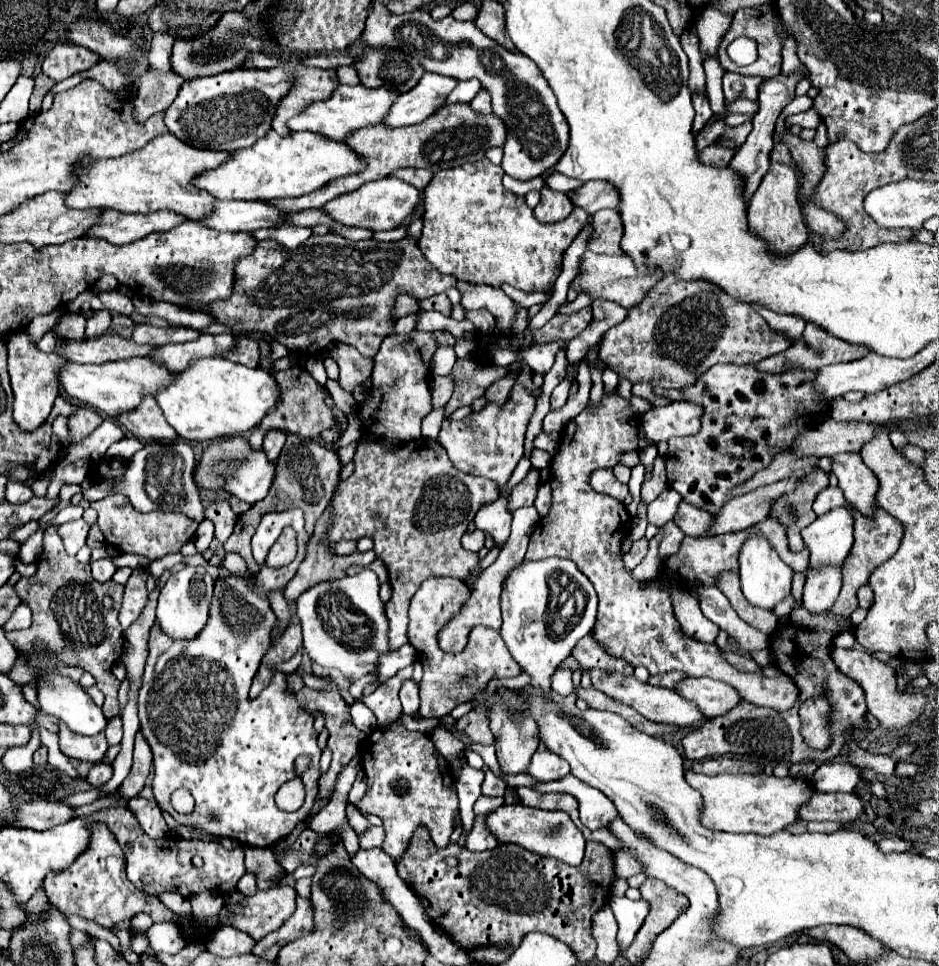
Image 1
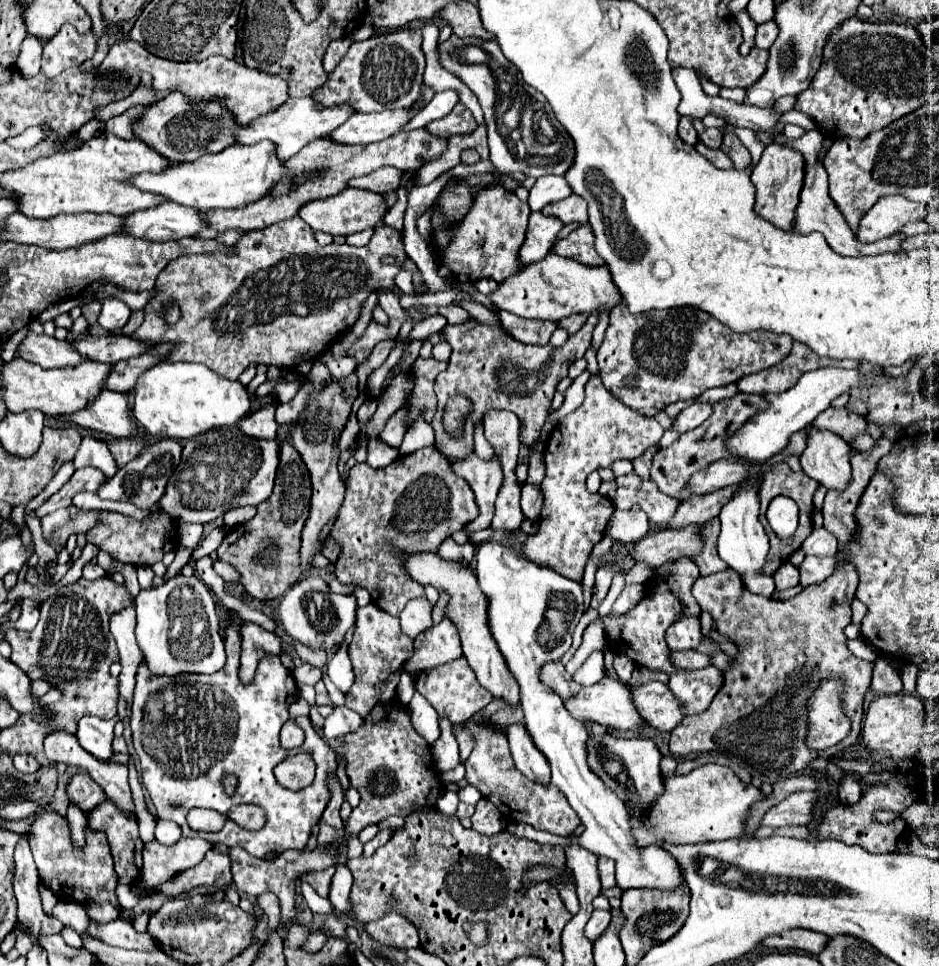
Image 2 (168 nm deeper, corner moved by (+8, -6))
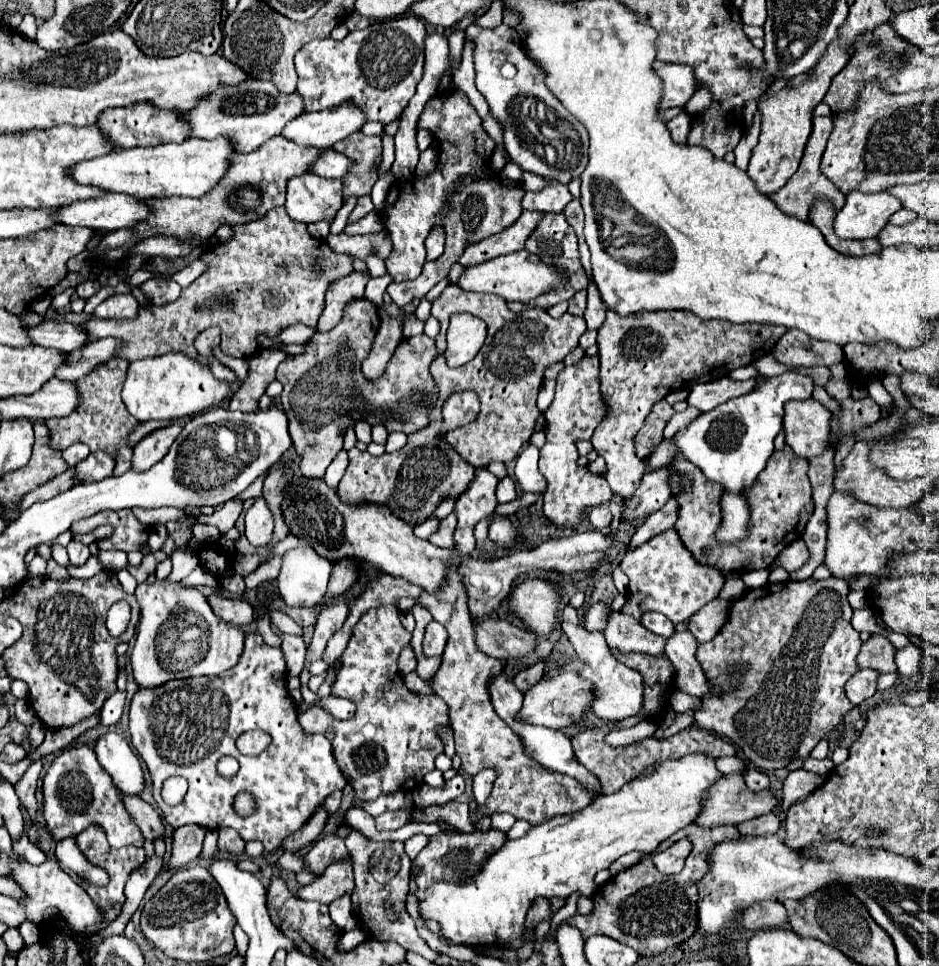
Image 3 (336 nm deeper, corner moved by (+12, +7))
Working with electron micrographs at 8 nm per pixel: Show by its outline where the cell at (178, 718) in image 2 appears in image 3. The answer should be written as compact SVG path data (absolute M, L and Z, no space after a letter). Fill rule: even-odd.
M258 633L246 635L244 640L244 652L238 660L238 664L230 670L226 670L222 676L196 676L186 680L170 680L164 686L158 688L138 688L138 692L132 698L130 704L130 738L132 746L136 748L138 756L144 760L150 778L152 778L152 794L162 810L162 816L168 826L178 828L184 824L198 824L208 830L218 830L224 826L230 826L240 832L240 836L248 840L258 840L264 844L266 852L274 852L286 836L292 836L296 830L300 830L312 814L324 804L326 796L342 790L346 786L346 778L342 776L338 762L332 752L332 744L322 736L304 736L304 730L296 716L296 704L288 702L290 694L286 688L286 660L280 648L268 646ZM284 692L286 702L278 702L280 694ZM260 698L260 700L258 700ZM248 730L264 730L272 736L272 744L260 754L260 756L244 756L236 748L236 738ZM222 756L234 756L240 762L238 776L226 780L220 778L216 772L216 762ZM204 758L204 762L202 762ZM170 776L184 776L188 780L188 792L184 796L184 802L178 806L164 804L160 796L162 782ZM244 784L256 784L256 788L246 788ZM246 790L254 794L258 802L258 810L254 816L240 818L232 810L234 796Z

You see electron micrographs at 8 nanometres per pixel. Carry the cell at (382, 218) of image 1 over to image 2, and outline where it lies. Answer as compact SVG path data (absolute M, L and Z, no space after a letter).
M348 187L328 199L316 199L312 203L304 203L304 207L300 207L300 211L298 211L298 217L304 219L312 227L312 231L322 231L322 233L330 233L330 235L352 235L352 233L364 231L368 227L376 227L382 221L382 217L386 215L386 211L388 209L384 207L382 195Z

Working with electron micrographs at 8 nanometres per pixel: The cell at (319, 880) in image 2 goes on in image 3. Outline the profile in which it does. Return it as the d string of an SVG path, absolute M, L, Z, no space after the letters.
M284 852L278 858L278 866L284 870L292 870L296 874L306 870L306 862L304 862L304 856L300 856L300 852Z

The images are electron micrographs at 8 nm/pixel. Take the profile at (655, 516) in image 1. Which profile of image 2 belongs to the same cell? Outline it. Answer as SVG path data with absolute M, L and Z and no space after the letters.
M616 509L604 531L614 541L636 543L638 539L646 537L648 519L646 519L644 511L620 511L620 509Z

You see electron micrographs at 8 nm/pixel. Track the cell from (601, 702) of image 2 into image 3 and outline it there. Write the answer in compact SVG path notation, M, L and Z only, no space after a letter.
M576 672L558 674L556 678L550 678L550 680L540 680L536 686L532 686L532 690L528 690L528 694L524 694L522 718L528 724L538 724L538 726L546 726L546 728L572 726L572 724L580 722L586 712L590 712L590 706L596 698L596 694L592 690L594 690L594 684L584 680Z

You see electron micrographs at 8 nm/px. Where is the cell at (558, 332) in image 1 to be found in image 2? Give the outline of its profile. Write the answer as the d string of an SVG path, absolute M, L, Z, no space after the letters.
M580 313L568 315L568 319L562 319L558 325L564 327L568 333L576 333L576 331L586 323L586 317L588 317L588 315L580 315Z

